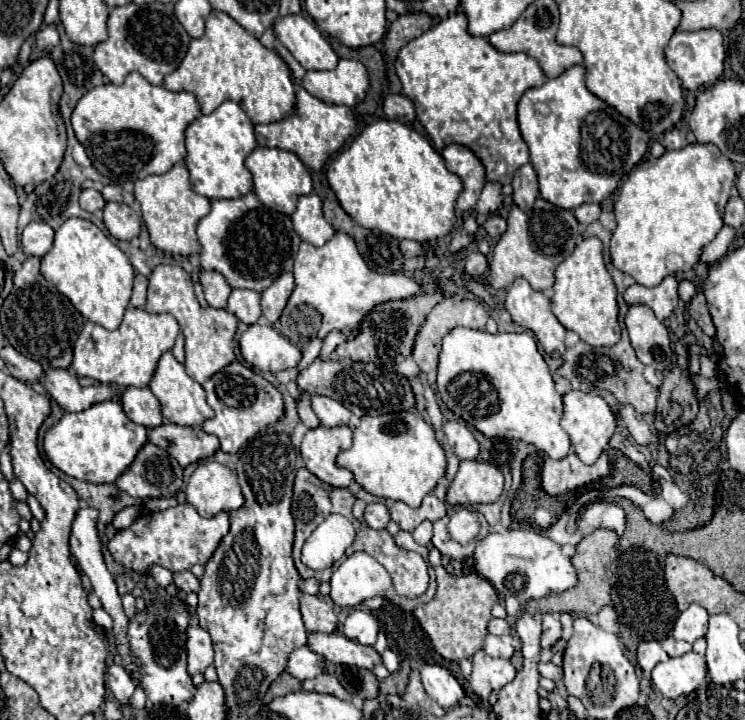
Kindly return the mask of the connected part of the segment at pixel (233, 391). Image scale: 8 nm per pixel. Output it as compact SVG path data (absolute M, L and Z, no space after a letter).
M232 362L224 370L216 372L202 384L202 388L206 390L206 400L214 410L214 416L202 424L202 430L218 436L220 450L228 454L236 454L246 440L256 436L268 424L274 424L284 414L284 400L278 388L240 362Z

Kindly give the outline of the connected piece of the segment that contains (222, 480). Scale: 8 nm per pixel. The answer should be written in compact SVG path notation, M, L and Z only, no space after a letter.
M214 460L198 464L186 486L186 500L204 518L212 518L218 512L238 510L244 504L236 474Z

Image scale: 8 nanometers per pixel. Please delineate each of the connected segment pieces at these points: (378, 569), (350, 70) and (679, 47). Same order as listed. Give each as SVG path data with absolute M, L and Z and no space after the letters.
M354 552L354 554L350 554L350 556L332 572L330 586L332 586L330 598L332 598L332 602L334 602L336 606L340 606L340 608L354 608L354 606L362 604L362 602L368 600L368 598L382 596L382 598L390 600L392 604L400 606L402 610L414 612L416 606L422 606L422 604L426 604L426 602L430 602L430 600L434 598L434 594L436 594L436 574L434 574L434 568L430 566L430 586L428 586L428 590L426 590L424 596L414 598L414 600L402 598L402 596L396 594L396 590L394 590L394 586L392 586L392 580L390 580L390 574L382 568L382 564L378 564L378 562L376 562L372 556L368 556L366 552Z
M340 60L334 70L306 72L302 86L316 98L328 104L356 106L366 96L370 86L368 72L358 60Z
M714 28L696 30L696 32L676 30L674 36L670 38L668 46L666 46L666 62L668 62L668 66L674 70L680 84L690 92L698 90L700 86L704 86L708 82L716 82L720 78L720 74L724 72L724 58L726 58L724 38Z

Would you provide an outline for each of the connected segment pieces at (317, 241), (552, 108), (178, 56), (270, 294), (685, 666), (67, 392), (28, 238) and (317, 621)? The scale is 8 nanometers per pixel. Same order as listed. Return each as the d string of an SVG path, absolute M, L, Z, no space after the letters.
M316 194L298 198L292 224L298 236L312 246L322 246L334 236L334 228L322 216L322 200Z
M576 64L542 86L526 90L518 102L518 122L538 174L540 196L564 210L586 202L600 204L648 150L648 134L596 98L584 80L586 68Z
M126 4L110 10L108 40L95 47L93 60L112 84L122 84L130 72L140 72L150 84L162 84L164 76L182 62L188 44L190 36L176 20L174 4Z
M288 272L288 274L282 274L280 278L276 278L276 282L268 290L262 292L262 312L270 324L278 322L292 290L294 290L294 276L292 276L292 272Z
M688 652L678 658L660 662L652 670L652 684L664 696L676 700L696 690L706 676L706 662L696 652Z
M46 368L44 376L40 378L40 384L66 412L80 412L96 402L120 398L122 394L122 388L114 384L82 388L76 376L72 376L68 370L56 370L56 368Z
M30 222L22 232L22 250L26 256L42 258L50 252L54 242L54 230L46 222Z
M302 594L300 596L300 612L302 612L302 618L304 618L306 630L310 630L310 632L318 630L318 632L330 634L338 626L336 612L334 612L332 604L326 602L320 596Z

